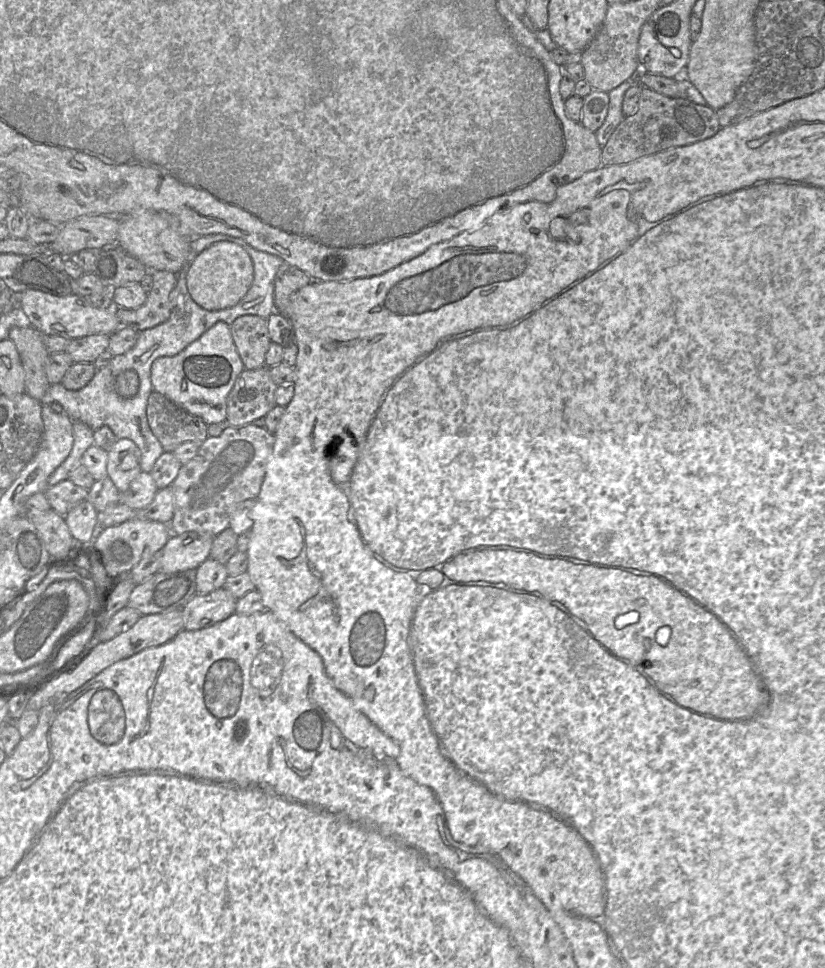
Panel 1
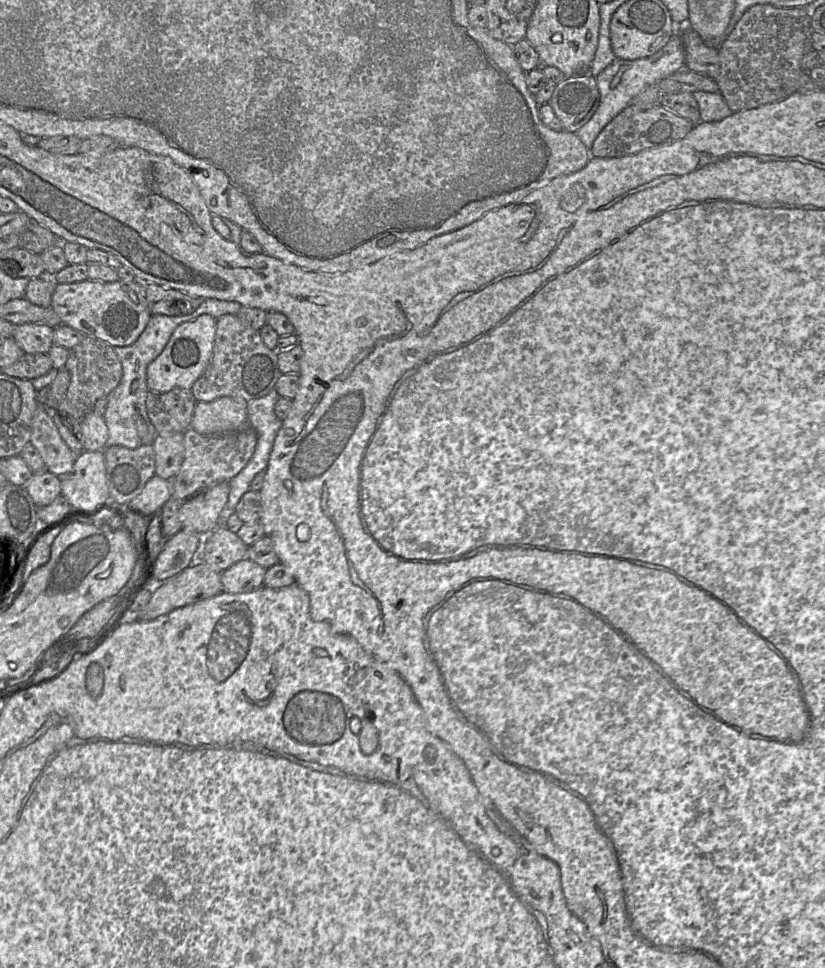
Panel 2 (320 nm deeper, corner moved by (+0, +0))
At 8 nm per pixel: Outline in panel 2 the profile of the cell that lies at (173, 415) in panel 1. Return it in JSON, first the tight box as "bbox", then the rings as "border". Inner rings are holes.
{"bbox":[146,388,197,433],"border":[[[173,388],[159,393],[148,389],[146,409],[156,432],[184,433],[191,427],[197,401],[191,389]]]}

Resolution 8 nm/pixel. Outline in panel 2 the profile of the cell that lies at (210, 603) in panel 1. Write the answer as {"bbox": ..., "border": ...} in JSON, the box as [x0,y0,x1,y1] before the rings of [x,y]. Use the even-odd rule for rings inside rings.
{"bbox":[221,558,266,594],"border":[[[248,558],[242,559],[221,573],[222,591],[230,594],[254,591],[263,586],[266,570]]]}

